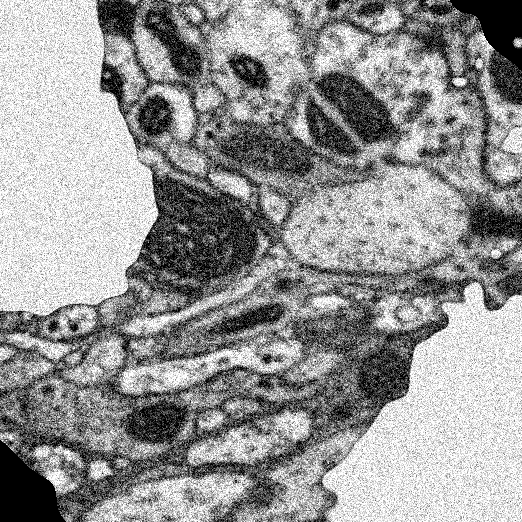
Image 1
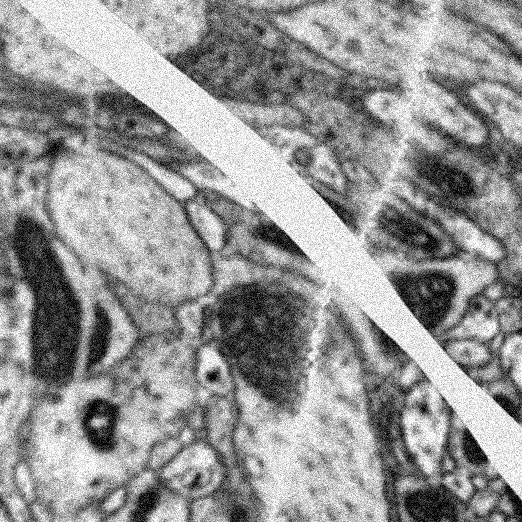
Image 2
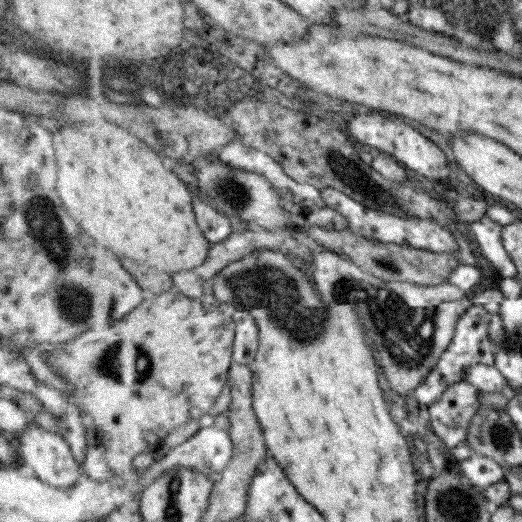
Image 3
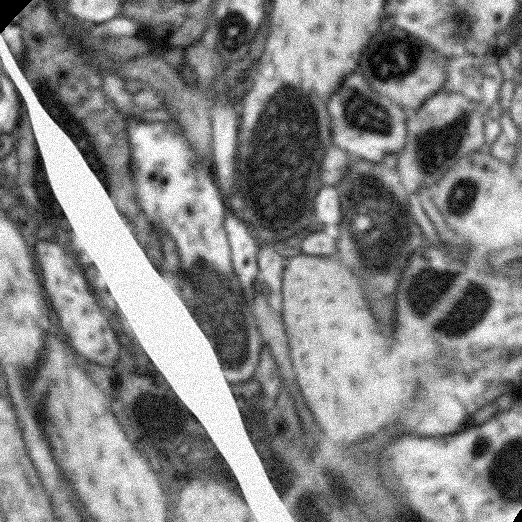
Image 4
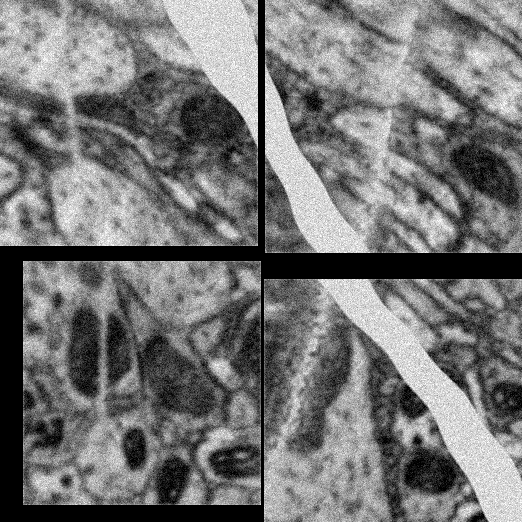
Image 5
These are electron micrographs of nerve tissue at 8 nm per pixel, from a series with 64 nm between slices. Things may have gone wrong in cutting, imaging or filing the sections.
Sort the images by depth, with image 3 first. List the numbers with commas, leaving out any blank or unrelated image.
3, 2, 1, 5, 4

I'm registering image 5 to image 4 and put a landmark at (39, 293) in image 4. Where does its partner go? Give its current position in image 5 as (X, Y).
(432, 69)

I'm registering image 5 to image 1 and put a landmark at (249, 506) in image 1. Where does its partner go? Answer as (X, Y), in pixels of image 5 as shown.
(463, 47)

